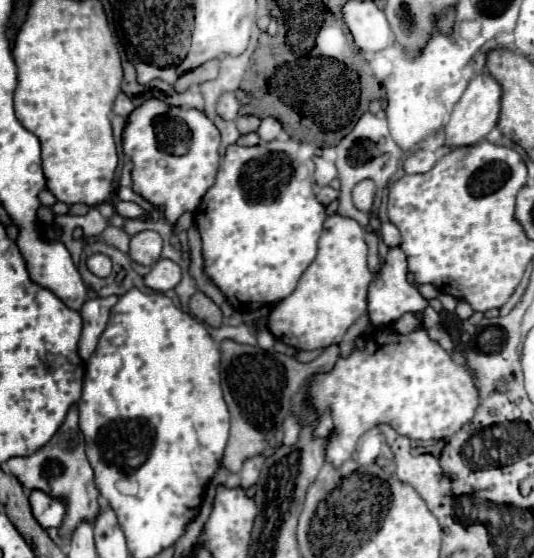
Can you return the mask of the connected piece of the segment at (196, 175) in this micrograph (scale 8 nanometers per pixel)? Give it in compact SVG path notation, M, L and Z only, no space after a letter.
M146 99L128 117L122 143L124 153L134 161L132 189L156 205L168 223L176 223L186 211L196 211L204 193L214 185L220 159L220 131L198 109L172 107L158 99Z

